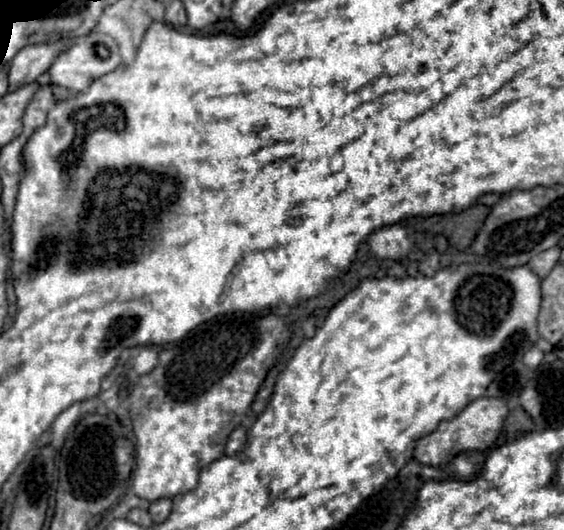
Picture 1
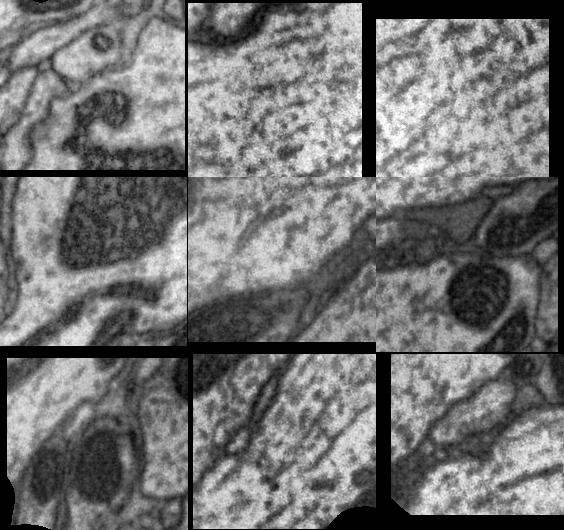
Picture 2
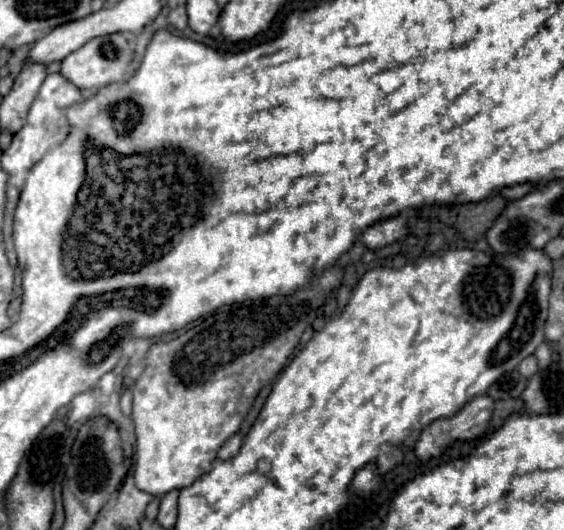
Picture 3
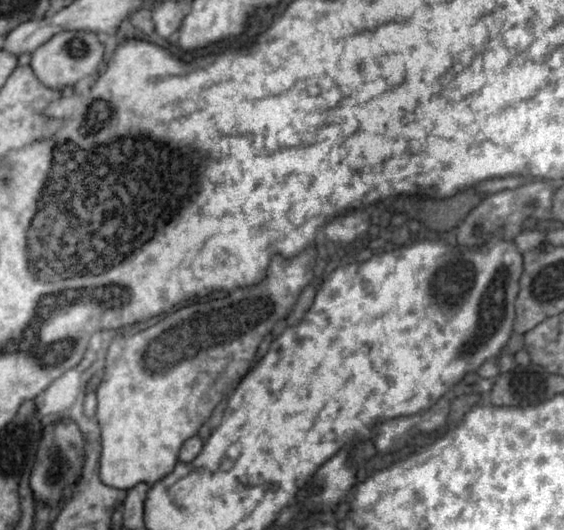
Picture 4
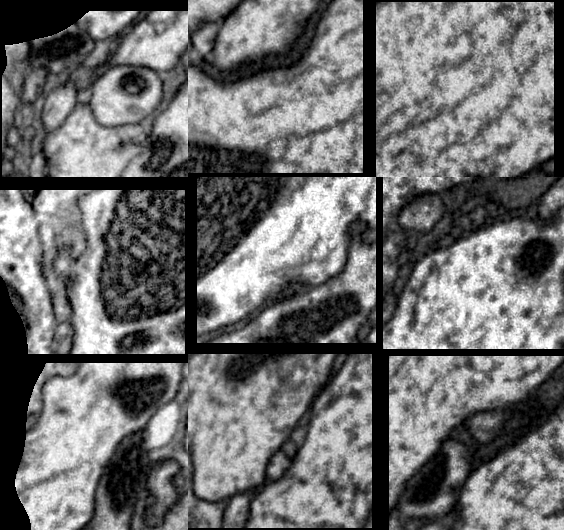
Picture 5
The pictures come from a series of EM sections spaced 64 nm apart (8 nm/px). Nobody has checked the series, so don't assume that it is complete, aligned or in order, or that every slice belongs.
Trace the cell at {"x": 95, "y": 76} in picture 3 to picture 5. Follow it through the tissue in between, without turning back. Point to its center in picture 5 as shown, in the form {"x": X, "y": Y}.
{"x": 124, "y": 95}

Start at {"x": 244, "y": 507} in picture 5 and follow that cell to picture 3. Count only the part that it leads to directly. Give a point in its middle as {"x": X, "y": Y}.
{"x": 167, "y": 518}

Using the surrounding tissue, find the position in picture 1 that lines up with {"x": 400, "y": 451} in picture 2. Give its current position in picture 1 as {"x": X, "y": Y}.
{"x": 386, "y": 469}

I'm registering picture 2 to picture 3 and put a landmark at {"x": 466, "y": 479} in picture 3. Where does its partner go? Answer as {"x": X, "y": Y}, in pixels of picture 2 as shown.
{"x": 480, "y": 464}

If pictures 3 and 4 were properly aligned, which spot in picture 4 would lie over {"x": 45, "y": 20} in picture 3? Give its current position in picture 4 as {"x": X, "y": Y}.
{"x": 9, "y": 17}

